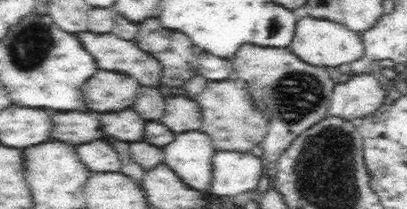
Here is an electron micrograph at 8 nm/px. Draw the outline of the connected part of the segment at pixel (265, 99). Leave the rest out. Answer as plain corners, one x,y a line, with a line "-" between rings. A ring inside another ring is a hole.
242,45
232,58
234,78
240,78
248,84
253,104
262,114
274,114
274,120
267,124
266,138
261,142
270,175
274,176
280,156
305,130
328,118
327,110
334,92
335,84
326,72
326,68
314,68
302,64
288,48
258,48

